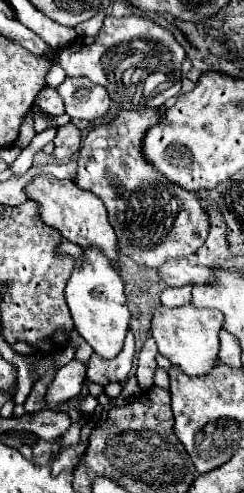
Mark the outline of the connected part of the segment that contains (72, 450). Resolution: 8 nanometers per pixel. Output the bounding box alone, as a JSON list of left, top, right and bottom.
[51,441,88,476]

